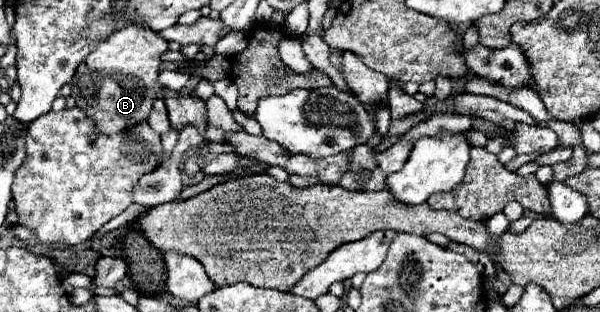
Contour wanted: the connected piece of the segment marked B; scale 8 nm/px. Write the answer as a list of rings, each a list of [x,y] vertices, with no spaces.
[[[135,22],[111,34],[97,50],[93,50],[85,62],[77,68],[71,84],[71,96],[77,106],[95,120],[103,134],[113,134],[137,126],[149,118],[153,100],[163,98],[161,84],[157,80],[161,66],[161,52],[167,50],[167,40],[159,32],[137,26]]]

